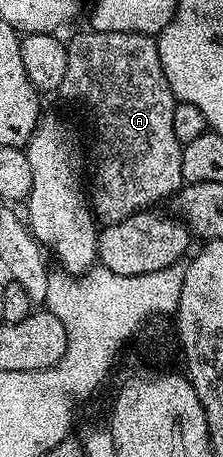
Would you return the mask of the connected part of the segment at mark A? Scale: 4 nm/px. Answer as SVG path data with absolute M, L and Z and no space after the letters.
M89 32L82 34L79 38L69 39L66 47L68 56L68 68L62 81L62 90L70 93L78 102L83 102L90 109L90 114L94 117L94 126L98 129L98 167L94 170L94 194L92 190L92 213L99 223L109 224L119 222L128 216L139 213L143 208L153 207L153 202L158 202L161 198L169 199L182 189L182 148L184 143L176 140L176 131L172 128L172 112L176 105L176 99L172 88L164 74L164 68L158 55L157 41L149 34L129 34L128 32Z

